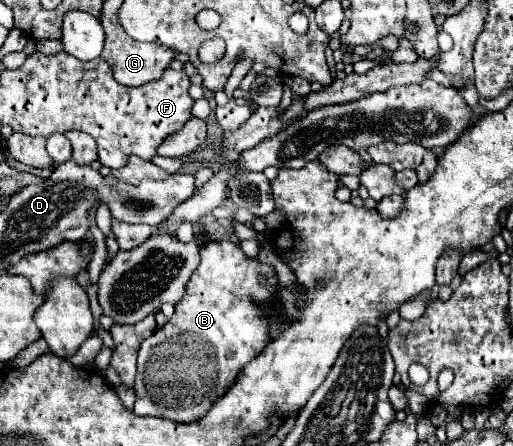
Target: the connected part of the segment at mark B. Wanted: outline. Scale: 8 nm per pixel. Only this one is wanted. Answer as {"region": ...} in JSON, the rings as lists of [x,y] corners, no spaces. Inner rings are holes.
{"region":[[[210,241],[204,247],[200,247],[200,255],[202,261],[198,269],[192,273],[186,285],[184,299],[180,299],[180,305],[176,305],[174,315],[140,345],[138,373],[134,379],[136,415],[164,417],[178,423],[190,423],[202,417],[212,407],[212,403],[232,387],[240,369],[268,345],[268,329],[272,321],[266,309],[254,301],[268,303],[274,299],[274,267],[264,265],[258,259],[248,259],[242,253],[242,249],[232,241]],[[260,275],[264,275],[266,281],[260,281]]]}

